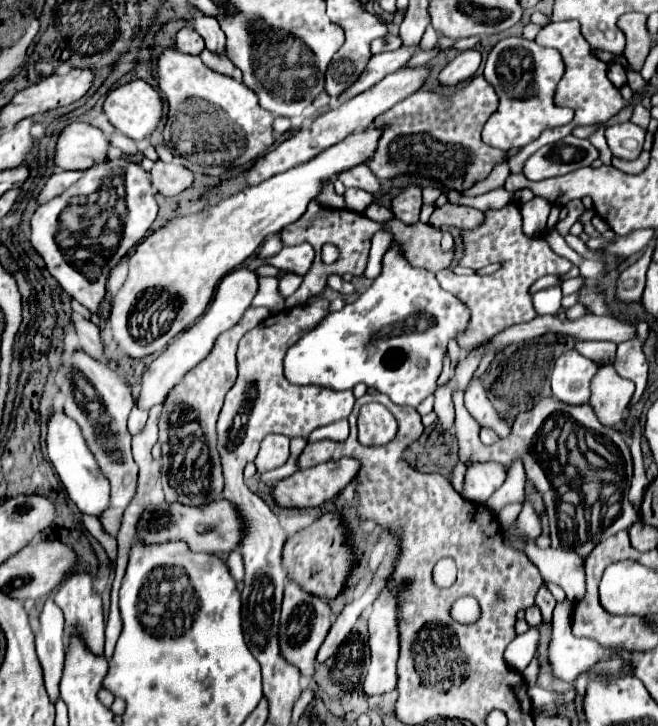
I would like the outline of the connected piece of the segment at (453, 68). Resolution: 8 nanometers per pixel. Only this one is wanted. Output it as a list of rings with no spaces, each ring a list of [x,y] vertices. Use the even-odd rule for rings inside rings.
[[[471,49],[471,51],[463,51],[459,53],[441,73],[439,73],[439,81],[441,85],[457,85],[461,81],[467,81],[475,75],[475,71],[479,69],[481,63],[481,53]]]

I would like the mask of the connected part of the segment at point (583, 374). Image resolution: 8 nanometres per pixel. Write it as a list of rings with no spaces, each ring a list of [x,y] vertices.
[[[575,349],[557,357],[551,373],[551,389],[557,401],[567,405],[585,405],[591,397],[591,379],[595,377],[599,365]]]

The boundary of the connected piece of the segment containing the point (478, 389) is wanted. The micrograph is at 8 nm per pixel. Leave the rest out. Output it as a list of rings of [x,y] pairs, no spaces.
[[[503,347],[483,354],[480,365],[464,392],[464,405],[480,426],[490,427],[498,433],[500,438],[504,438],[509,437],[510,426],[502,416],[500,418],[500,415],[489,401],[488,393],[480,380],[480,376],[487,370],[495,355],[501,353],[501,351],[503,351]]]

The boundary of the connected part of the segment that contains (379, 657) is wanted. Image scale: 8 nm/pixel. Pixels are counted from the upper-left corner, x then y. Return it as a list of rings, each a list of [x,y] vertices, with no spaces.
[[[383,591],[373,603],[369,615],[369,647],[371,647],[371,663],[365,679],[365,691],[369,695],[387,693],[397,687],[397,657],[399,657],[399,627],[397,627],[397,591]]]

